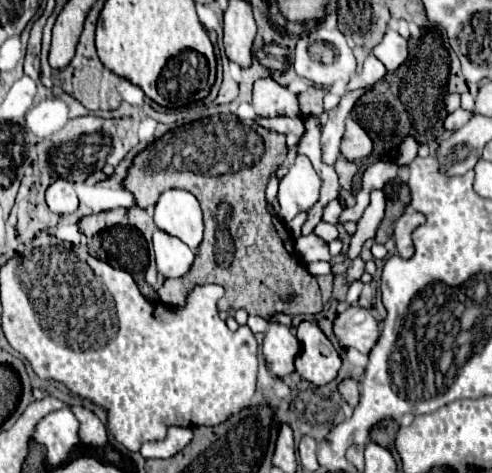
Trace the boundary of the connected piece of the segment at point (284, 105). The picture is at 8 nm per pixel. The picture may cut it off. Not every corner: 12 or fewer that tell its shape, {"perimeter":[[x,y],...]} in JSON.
{"perimeter":[[273,77],[255,81],[259,117],[301,117],[297,95]]}

